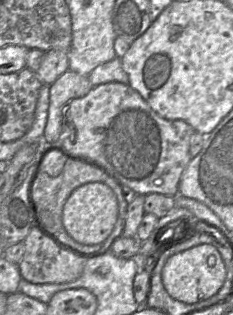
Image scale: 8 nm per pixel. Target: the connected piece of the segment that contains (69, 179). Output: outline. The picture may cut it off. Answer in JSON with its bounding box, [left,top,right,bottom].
[31,158,128,254]

